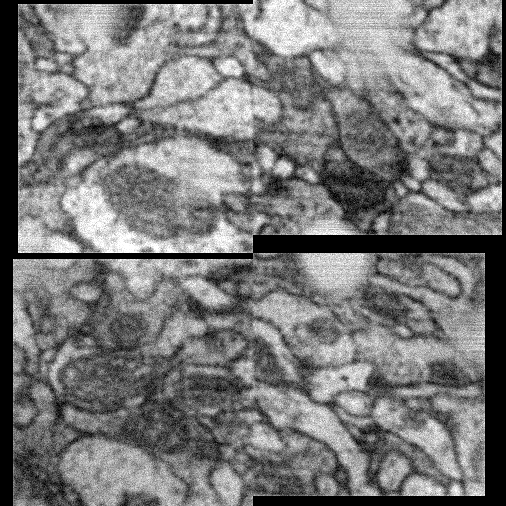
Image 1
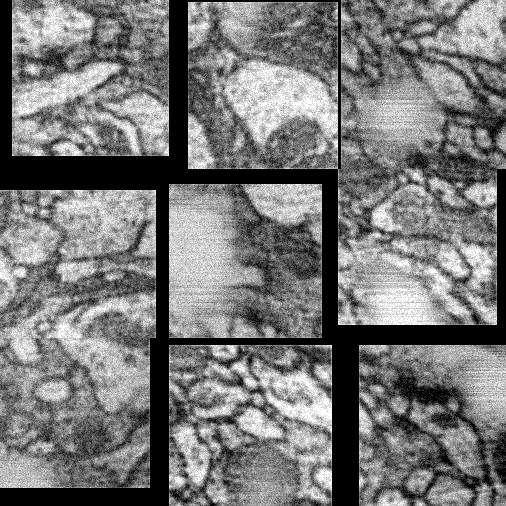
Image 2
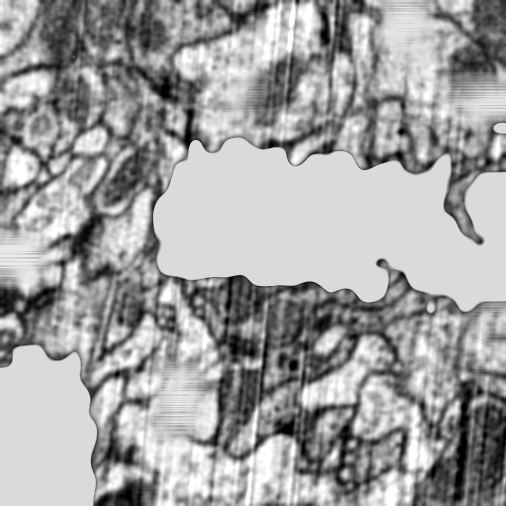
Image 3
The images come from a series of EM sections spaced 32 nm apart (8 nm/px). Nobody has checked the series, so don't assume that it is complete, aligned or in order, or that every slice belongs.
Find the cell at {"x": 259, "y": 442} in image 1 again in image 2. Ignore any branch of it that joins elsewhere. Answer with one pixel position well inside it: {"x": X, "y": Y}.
{"x": 251, "y": 419}

